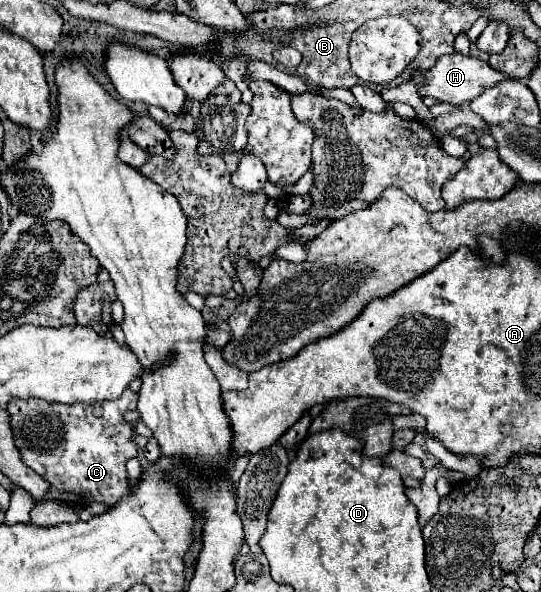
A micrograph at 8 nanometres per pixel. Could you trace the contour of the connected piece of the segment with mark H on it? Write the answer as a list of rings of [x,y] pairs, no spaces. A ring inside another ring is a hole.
[[[460,53],[442,55],[432,69],[412,71],[412,83],[418,87],[418,93],[422,97],[434,97],[436,101],[446,101],[456,105],[476,99],[478,95],[482,95],[486,87],[490,87],[492,83],[498,83],[500,79],[506,79],[506,75],[494,71],[486,61],[472,55],[460,55]]]

